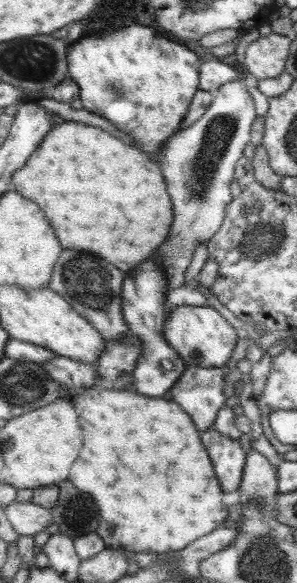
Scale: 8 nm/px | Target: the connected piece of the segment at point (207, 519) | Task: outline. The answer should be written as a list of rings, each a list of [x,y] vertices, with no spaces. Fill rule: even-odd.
[[[86,388],[74,391],[76,395],[74,399],[74,409],[82,427],[82,437],[84,437],[84,445],[80,451],[80,457],[74,461],[72,469],[70,469],[70,477],[68,481],[74,483],[74,487],[78,487],[80,491],[88,493],[94,503],[98,505],[98,515],[100,515],[100,525],[96,529],[96,534],[102,539],[106,547],[118,549],[126,549],[126,551],[136,551],[137,553],[150,553],[150,554],[165,554],[168,552],[178,551],[186,548],[192,541],[196,541],[204,535],[208,535],[223,527],[224,519],[228,516],[229,512],[223,503],[222,487],[216,477],[212,460],[209,458],[208,452],[202,440],[199,429],[194,425],[192,418],[185,412],[182,407],[174,400],[154,399],[148,395],[140,395],[134,391],[128,390],[109,390],[109,389],[93,389]]]

